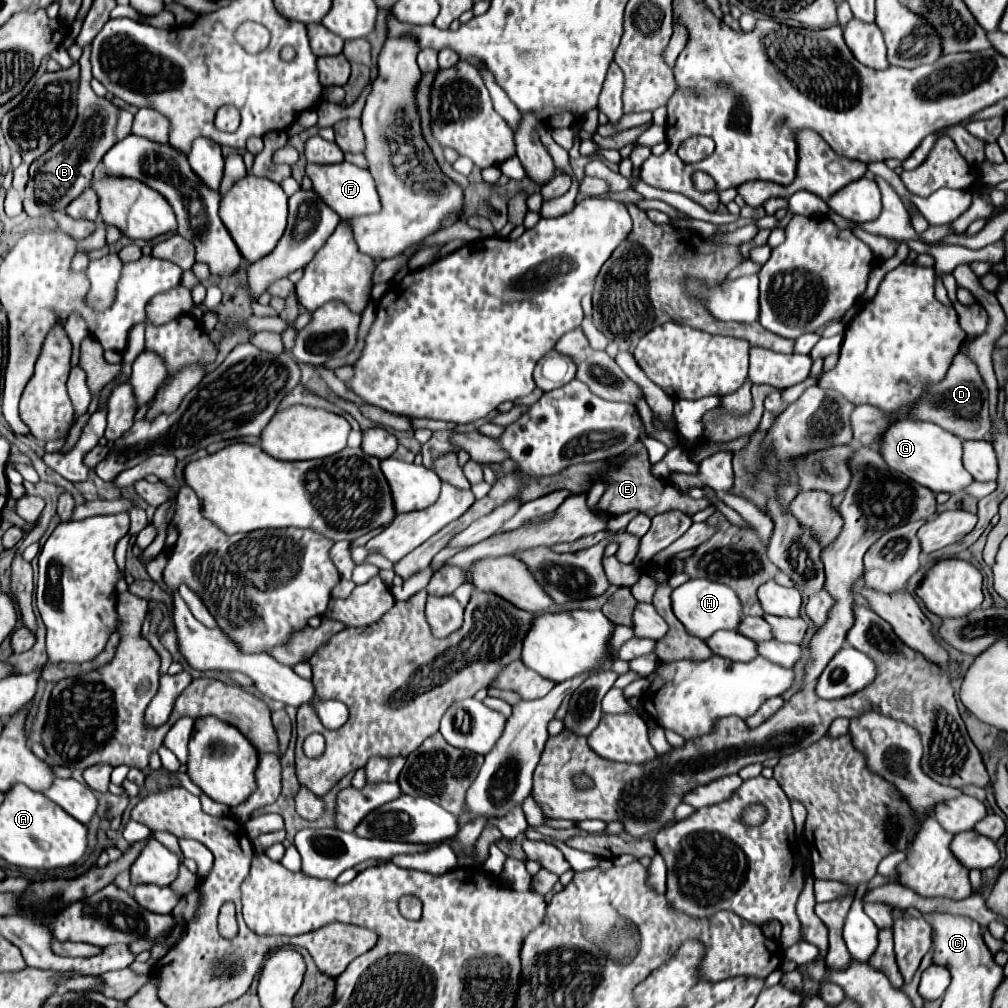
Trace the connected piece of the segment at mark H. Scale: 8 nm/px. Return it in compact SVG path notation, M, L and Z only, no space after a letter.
M689 579L681 587L673 589L671 601L673 601L673 613L677 615L677 619L685 625L685 629L691 635L699 639L709 639L709 635L713 635L719 629L737 631L743 619L743 607L741 607L741 599L737 599L737 593L731 587L713 583L709 579Z

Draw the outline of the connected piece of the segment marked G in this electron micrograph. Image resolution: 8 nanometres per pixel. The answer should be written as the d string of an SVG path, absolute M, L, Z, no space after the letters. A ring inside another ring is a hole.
M915 419L893 423L893 427L885 431L879 451L889 467L901 471L915 483L929 487L933 493L957 493L973 483L973 477L969 475L969 471L965 471L961 461L963 441L935 423Z

